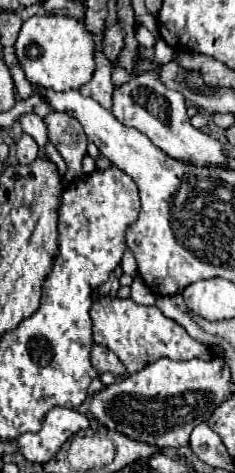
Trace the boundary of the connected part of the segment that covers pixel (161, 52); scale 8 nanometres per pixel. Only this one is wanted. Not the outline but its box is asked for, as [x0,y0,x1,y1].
[154,39,174,65]

